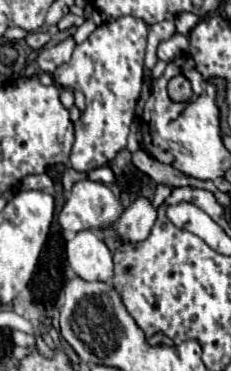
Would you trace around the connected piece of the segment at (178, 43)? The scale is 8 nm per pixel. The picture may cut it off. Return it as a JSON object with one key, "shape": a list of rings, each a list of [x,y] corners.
{"shape":[[[174,34],[172,38],[168,38],[166,42],[162,42],[158,46],[158,58],[166,60],[166,62],[170,62],[172,56],[180,56],[182,52],[184,54],[188,52],[188,38],[186,36],[180,38],[180,34]]]}

